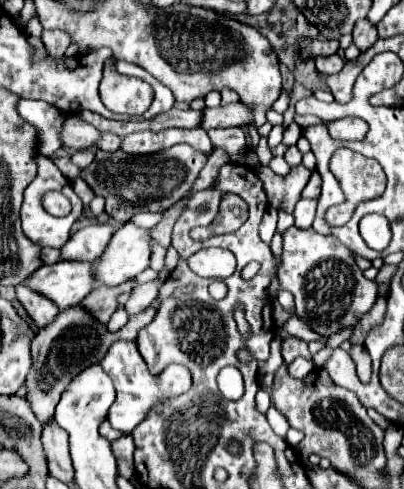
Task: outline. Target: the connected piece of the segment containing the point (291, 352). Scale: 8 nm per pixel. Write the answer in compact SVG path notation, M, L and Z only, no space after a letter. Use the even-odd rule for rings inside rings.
M287 338L283 340L283 360L289 364L293 362L297 356L305 356L305 358L311 358L309 350L307 350L307 344L303 340L297 340L297 338Z

